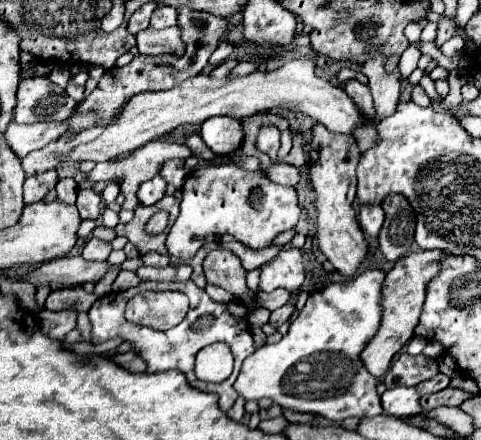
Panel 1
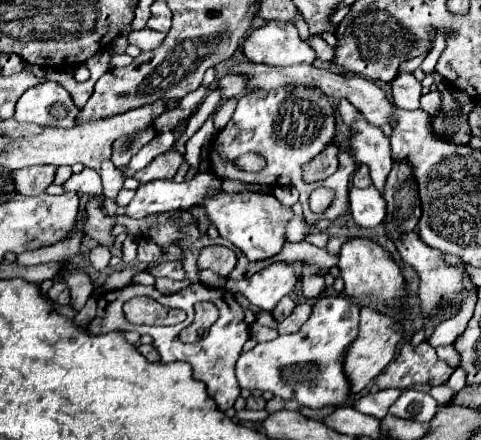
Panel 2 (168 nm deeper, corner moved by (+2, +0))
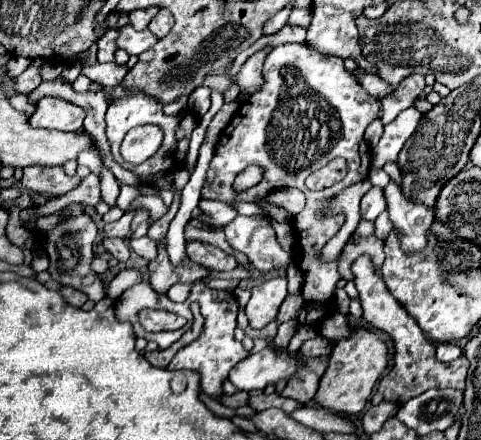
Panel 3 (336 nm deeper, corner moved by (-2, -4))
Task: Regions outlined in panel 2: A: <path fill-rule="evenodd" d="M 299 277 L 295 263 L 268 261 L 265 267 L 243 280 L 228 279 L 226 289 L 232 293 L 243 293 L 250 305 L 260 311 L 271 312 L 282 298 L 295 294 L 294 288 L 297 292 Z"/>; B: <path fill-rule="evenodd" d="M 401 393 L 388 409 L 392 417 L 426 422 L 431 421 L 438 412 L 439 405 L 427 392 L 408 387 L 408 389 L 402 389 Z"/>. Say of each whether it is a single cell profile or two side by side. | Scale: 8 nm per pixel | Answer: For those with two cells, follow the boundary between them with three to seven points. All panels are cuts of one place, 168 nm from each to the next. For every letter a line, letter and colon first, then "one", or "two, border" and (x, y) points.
A: one
B: one

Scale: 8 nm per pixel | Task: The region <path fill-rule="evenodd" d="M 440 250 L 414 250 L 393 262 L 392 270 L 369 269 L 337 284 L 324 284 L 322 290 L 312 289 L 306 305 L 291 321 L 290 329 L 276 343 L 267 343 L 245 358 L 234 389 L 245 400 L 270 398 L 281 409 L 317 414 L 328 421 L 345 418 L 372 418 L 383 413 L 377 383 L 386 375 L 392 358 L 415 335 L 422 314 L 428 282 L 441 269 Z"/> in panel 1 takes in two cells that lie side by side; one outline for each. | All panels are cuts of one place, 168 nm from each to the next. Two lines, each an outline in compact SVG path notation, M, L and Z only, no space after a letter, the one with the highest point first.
M416 249L393 262L394 268L390 272L389 269L386 270L380 295L380 307L382 307L380 326L361 352L362 365L370 374L375 375L377 380L386 375L392 358L415 335L415 328L426 298L426 287L441 269L442 253L443 251L440 250Z
M369 269L337 284L324 284L322 290L312 289L306 305L291 321L286 336L276 343L267 343L245 358L234 382L238 395L249 401L270 398L281 409L317 414L328 421L343 421L350 417L372 418L382 414L381 396L376 393L379 380L362 365L361 352L380 326L380 295L385 273L386 270Z

